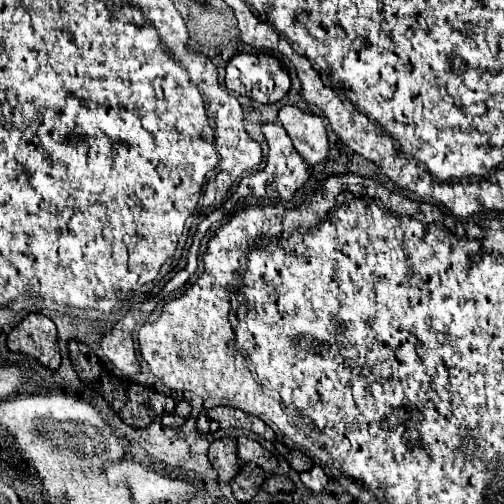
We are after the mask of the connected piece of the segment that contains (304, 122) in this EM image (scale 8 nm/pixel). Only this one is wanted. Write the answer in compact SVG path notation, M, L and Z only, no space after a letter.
M282 106L278 118L296 144L296 150L304 154L308 164L322 164L328 158L328 132L320 116L302 112L296 106Z

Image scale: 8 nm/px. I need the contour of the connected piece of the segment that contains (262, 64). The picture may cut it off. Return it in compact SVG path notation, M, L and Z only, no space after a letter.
M236 54L226 66L226 86L260 104L276 104L290 90L290 74L276 56Z

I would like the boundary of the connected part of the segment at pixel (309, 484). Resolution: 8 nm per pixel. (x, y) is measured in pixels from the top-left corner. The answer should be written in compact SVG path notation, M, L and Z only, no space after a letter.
M314 464L308 472L302 472L302 474L300 474L300 480L302 480L302 484L304 484L308 490L312 490L312 492L320 492L320 490L326 486L326 482L328 482L324 470L322 470L320 466L316 466L316 464Z

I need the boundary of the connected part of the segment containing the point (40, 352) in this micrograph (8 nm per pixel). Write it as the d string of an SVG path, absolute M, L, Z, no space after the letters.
M28 314L10 334L8 348L24 356L34 358L38 364L56 370L60 366L61 356L56 340L56 326L50 318L42 314Z

